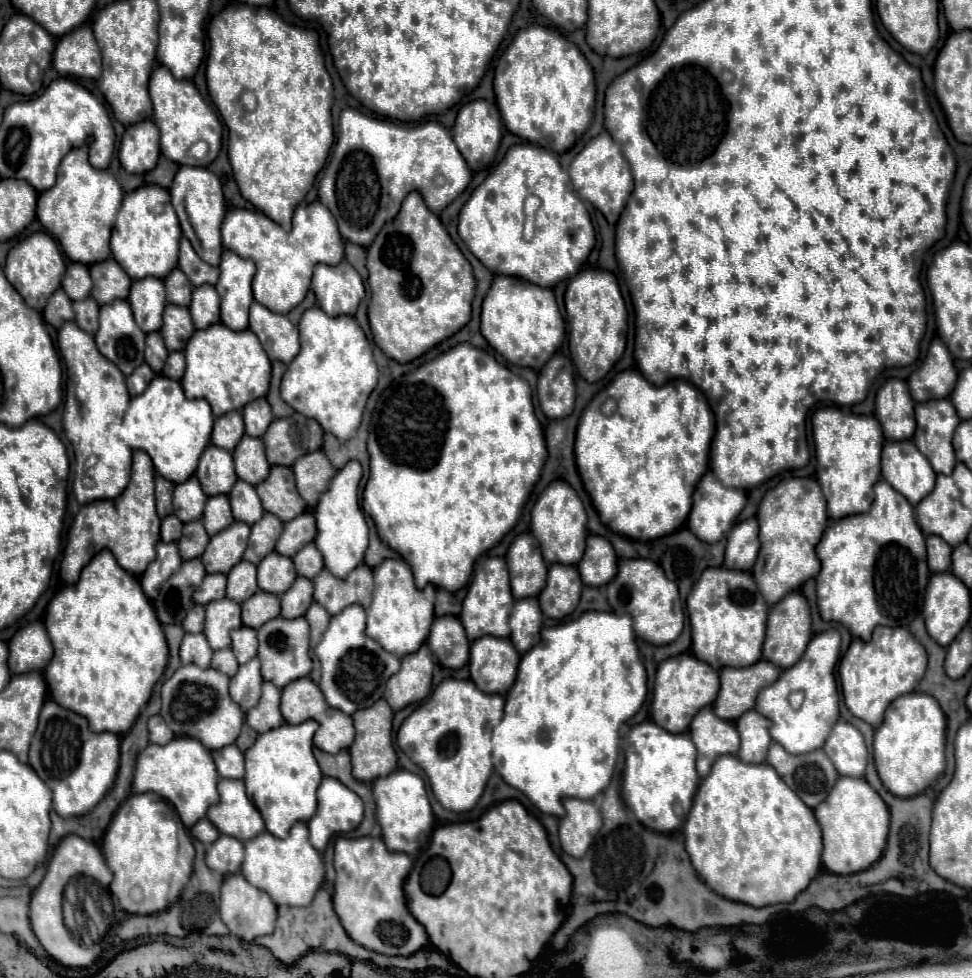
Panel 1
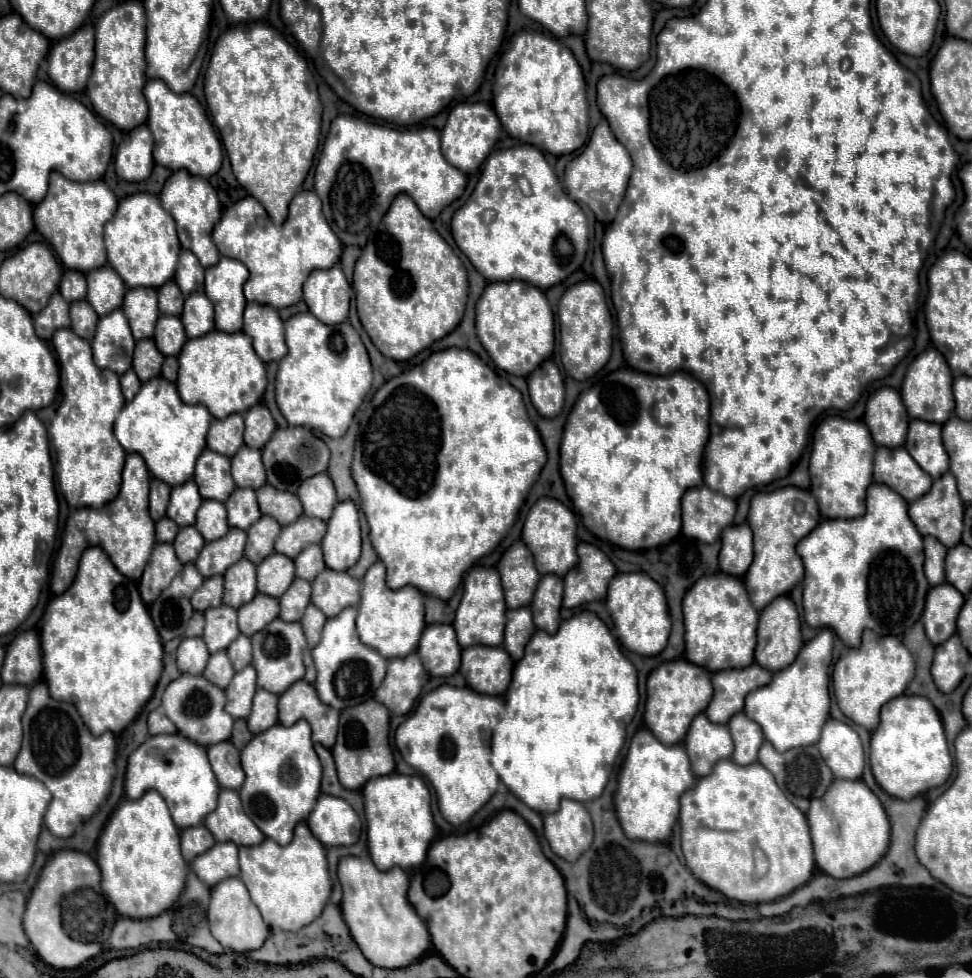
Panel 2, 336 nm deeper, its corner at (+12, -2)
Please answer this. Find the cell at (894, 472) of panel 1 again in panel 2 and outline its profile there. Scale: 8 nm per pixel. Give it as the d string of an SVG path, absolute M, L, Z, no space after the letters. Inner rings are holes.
M876 445L872 483L884 483L912 503L930 489L932 477L910 457L910 453L906 453L904 447L889 449Z

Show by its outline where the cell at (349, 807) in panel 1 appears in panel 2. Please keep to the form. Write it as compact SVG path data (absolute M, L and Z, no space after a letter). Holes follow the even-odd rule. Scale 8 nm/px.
M320 795L308 817L310 831L322 845L354 845L360 837L362 823L356 811L340 797Z

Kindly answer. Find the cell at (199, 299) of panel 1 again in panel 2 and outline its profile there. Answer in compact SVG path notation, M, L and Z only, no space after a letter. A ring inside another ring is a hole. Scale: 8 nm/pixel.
M192 293L184 301L182 323L188 337L200 337L214 329L214 305L204 293Z

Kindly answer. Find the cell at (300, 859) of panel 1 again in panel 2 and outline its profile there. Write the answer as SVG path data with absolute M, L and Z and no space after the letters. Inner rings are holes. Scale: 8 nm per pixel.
M298 823L290 845L278 845L264 839L262 845L240 847L240 871L252 901L258 905L264 921L282 931L298 931L320 917L332 893L324 845L312 835L306 823Z

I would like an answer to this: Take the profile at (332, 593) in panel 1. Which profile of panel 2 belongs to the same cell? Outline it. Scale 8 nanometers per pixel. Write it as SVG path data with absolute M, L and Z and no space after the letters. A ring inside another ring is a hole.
M324 569L312 581L312 603L326 613L326 617L336 617L342 609L354 607L360 601L360 581L350 577L346 571L338 573Z

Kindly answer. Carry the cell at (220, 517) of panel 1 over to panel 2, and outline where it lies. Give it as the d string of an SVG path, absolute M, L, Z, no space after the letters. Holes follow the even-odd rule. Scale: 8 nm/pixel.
M204 501L202 509L198 509L198 521L194 523L194 527L202 533L206 541L216 541L218 537L224 537L230 529L224 503Z

